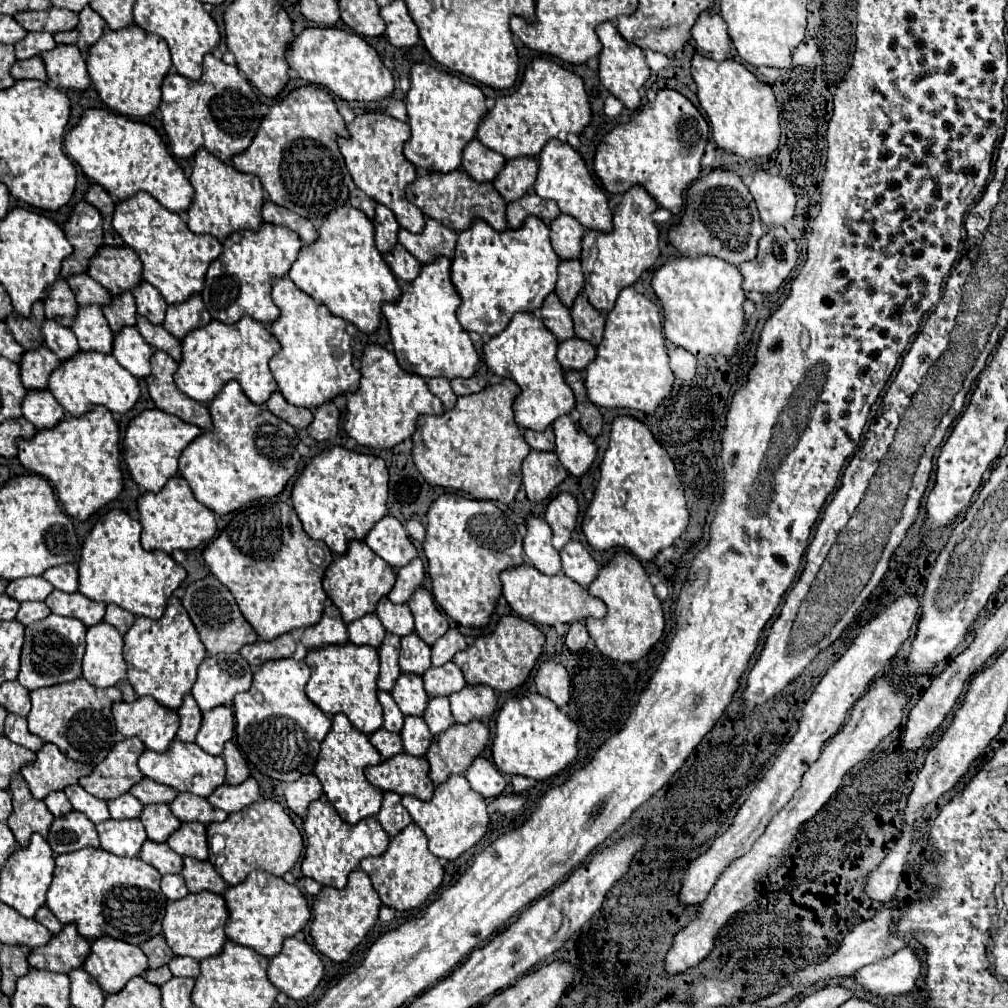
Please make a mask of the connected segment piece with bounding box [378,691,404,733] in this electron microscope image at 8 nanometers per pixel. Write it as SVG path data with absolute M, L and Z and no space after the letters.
M380 691L378 701L384 709L384 729L388 729L392 733L400 733L402 725L404 725L404 715L400 713L400 709L396 709L396 701L392 701L392 695Z

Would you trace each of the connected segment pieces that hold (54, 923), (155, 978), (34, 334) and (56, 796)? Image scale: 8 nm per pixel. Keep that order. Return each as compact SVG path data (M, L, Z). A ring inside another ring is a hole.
M40 907L40 909L38 909L38 913L36 913L36 921L40 921L52 935L60 933L62 927L64 927L64 925L52 915L52 911L50 911L48 907Z
M166 965L160 967L160 969L148 969L148 973L144 973L144 979L158 985L158 987L164 985L170 977L172 977L172 973L170 973L170 969Z
M38 301L32 307L32 319L26 319L22 315L10 315L6 319L8 329L12 331L14 339L28 351L28 349L38 349L40 345L44 345L44 341L40 341L40 321L44 319L44 305Z
M62 791L50 793L50 795L44 799L44 803L48 805L48 809L52 811L54 817L62 817L62 815L66 815L66 813L72 811L72 805L70 805L68 797L66 797Z

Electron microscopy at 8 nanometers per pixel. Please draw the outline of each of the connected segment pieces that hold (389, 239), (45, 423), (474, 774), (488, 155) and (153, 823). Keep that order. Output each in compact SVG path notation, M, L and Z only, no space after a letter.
M378 205L376 217L374 217L374 227L376 227L376 247L378 247L378 251L390 253L398 243L398 231L400 231L400 225L398 225L394 213L388 207Z
M28 391L22 403L22 413L36 429L52 429L66 417L64 407L50 391Z
M478 757L470 769L464 773L464 777L470 781L472 789L480 795L484 795L486 799L496 799L502 795L504 787L506 787L506 779L504 775L484 757Z
M478 139L464 149L462 167L474 181L494 181L504 163L506 159L500 153L486 149Z
M148 805L144 807L140 819L146 827L148 839L156 843L168 841L168 837L180 827L180 821L172 815L168 805Z

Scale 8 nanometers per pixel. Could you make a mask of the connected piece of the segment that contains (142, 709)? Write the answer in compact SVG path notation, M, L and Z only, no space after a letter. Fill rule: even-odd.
M138 697L134 703L120 701L112 707L112 713L124 737L140 737L146 749L158 753L170 747L180 727L178 713L164 709L152 697Z

